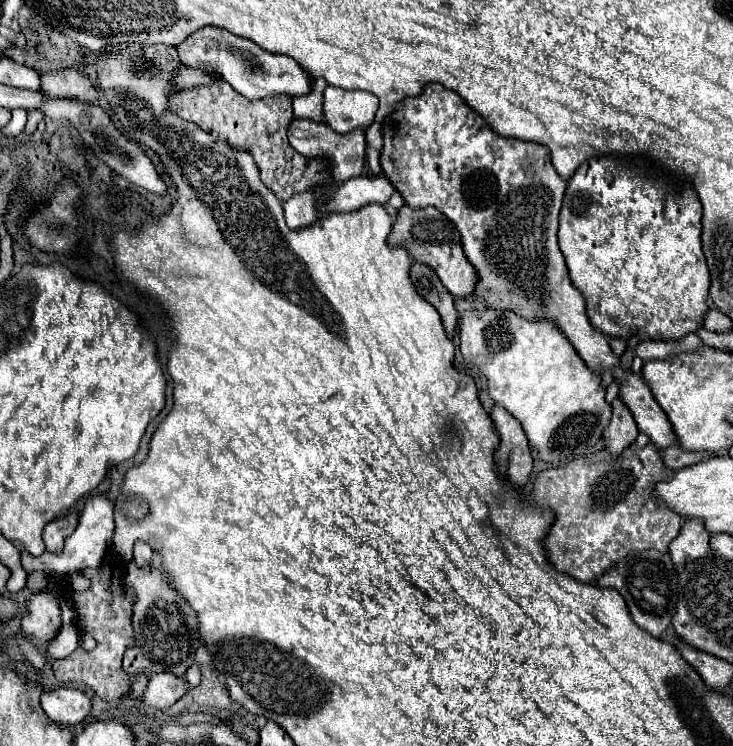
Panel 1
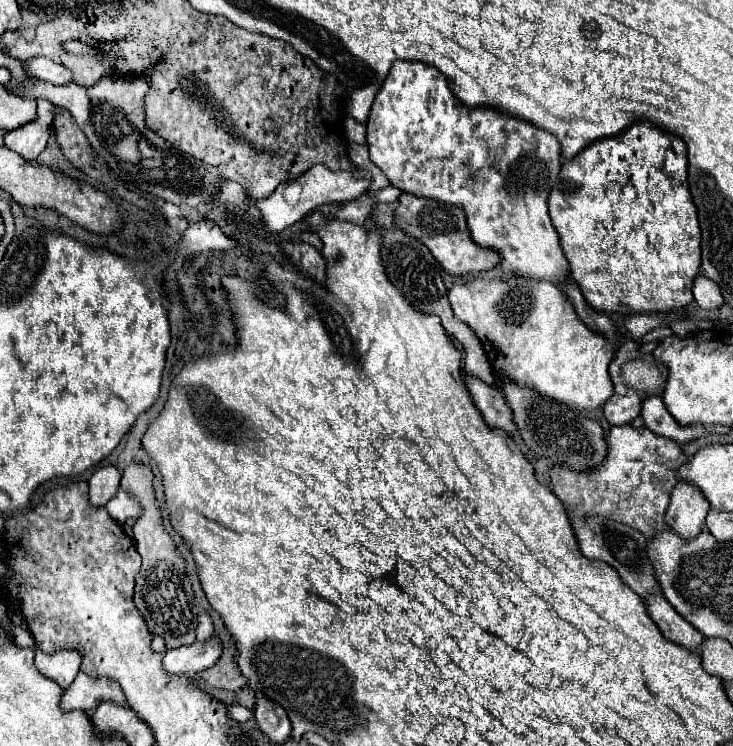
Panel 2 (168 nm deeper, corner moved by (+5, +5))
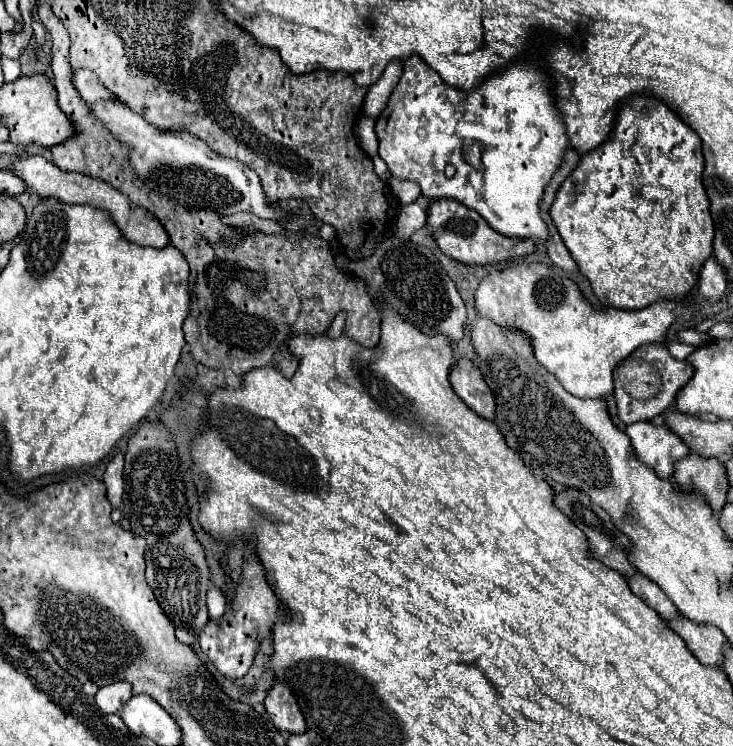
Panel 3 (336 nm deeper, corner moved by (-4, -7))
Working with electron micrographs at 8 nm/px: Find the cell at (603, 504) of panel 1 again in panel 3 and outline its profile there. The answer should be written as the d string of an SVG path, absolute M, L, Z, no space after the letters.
M633 422L625 428L627 436L633 442L637 458L643 460L649 468L655 468L659 478L669 478L673 474L675 460L689 454L689 448L683 444L681 438L665 424L655 426L651 422Z

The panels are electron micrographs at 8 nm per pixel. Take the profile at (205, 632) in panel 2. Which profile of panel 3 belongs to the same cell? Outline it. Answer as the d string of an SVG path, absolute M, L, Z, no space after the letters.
M209 588L207 608L209 608L209 618L213 618L213 620L217 620L217 618L221 618L221 614L225 614L227 602L225 602L225 596L219 588Z

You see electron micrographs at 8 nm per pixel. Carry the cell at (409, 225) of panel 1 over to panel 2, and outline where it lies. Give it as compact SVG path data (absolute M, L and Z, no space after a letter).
M402 194L398 198L398 206L394 212L394 224L408 236L422 242L438 260L438 264L444 268L444 272L448 272L454 278L478 276L480 272L488 272L500 262L500 256L496 256L496 252L486 252L486 248L476 248L476 244L472 244L464 212L460 212L460 208L456 206L448 206L430 198L416 198L412 194Z

